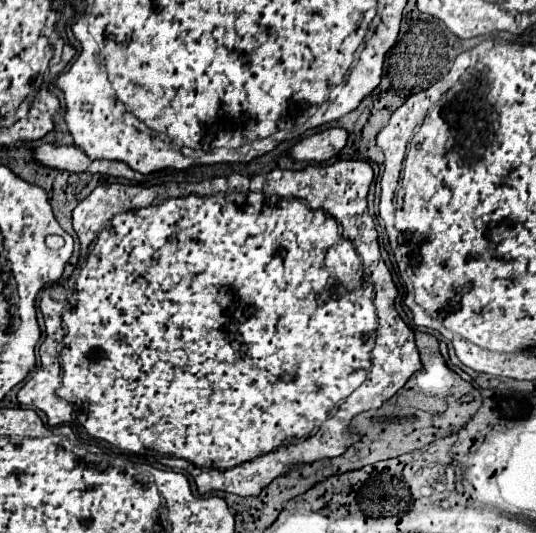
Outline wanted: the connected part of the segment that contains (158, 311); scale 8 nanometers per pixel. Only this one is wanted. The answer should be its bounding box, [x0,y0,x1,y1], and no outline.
[18,161,422,497]

